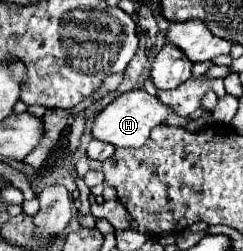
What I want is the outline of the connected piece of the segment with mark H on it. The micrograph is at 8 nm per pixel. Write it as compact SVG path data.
M134 89L118 95L96 115L92 125L92 135L96 139L112 143L114 147L142 147L150 137L150 131L162 125L170 113L172 113L170 107L166 107L156 95L150 95L144 89Z

